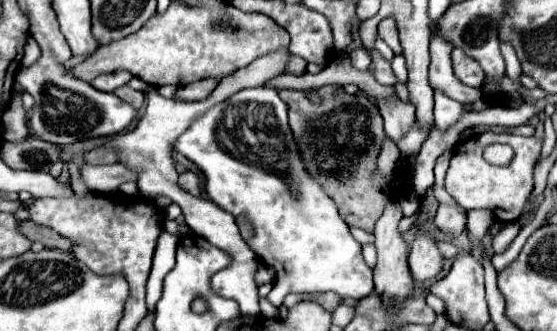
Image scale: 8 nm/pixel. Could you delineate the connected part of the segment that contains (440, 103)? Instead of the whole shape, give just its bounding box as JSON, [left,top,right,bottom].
[435,91,489,133]

